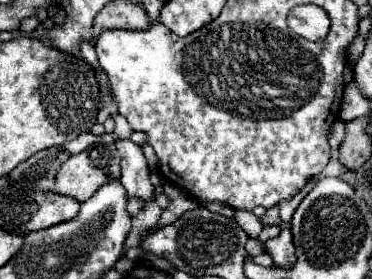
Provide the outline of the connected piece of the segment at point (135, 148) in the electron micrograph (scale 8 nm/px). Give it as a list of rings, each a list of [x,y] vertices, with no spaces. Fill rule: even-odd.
[[[118,140],[116,142],[118,152],[122,154],[122,178],[120,184],[128,192],[130,198],[138,198],[144,204],[148,204],[154,198],[154,186],[150,182],[150,170],[146,164],[146,158],[138,144],[132,140]]]

